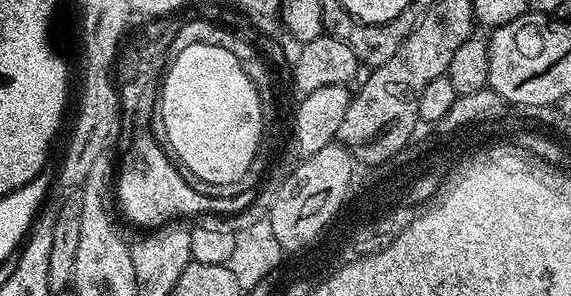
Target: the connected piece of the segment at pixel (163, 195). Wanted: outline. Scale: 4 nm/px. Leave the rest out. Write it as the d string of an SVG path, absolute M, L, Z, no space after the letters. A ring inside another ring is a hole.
M154 17L134 36L121 44L116 60L116 86L121 96L121 118L130 122L130 148L122 163L116 167L116 203L138 227L157 229L165 227L177 215L230 215L248 201L246 195L236 197L210 197L196 193L180 177L179 164L168 154L167 148L150 132L150 118L155 118L160 103L160 80L168 66L170 46L178 32L178 23L170 17Z

